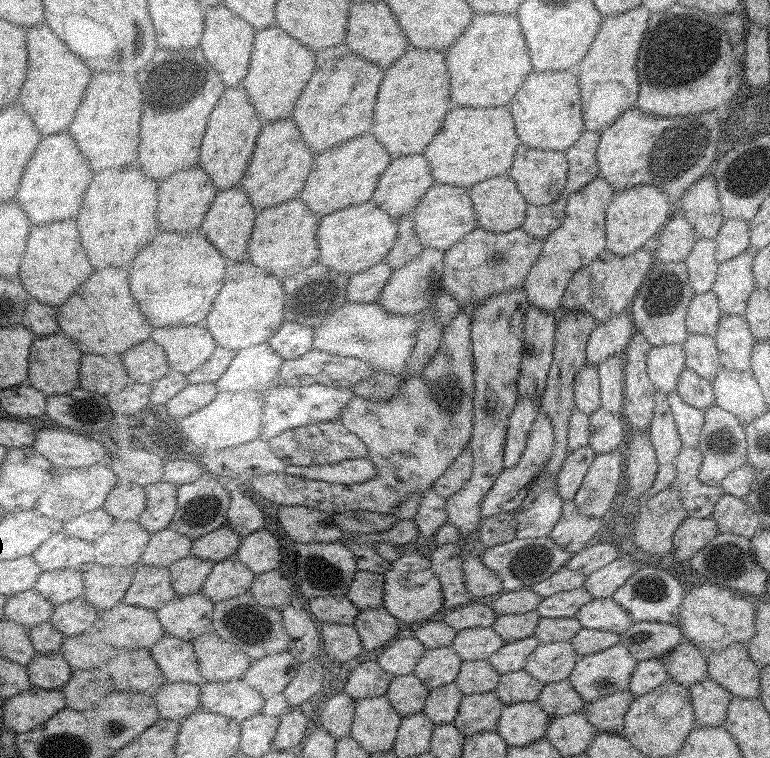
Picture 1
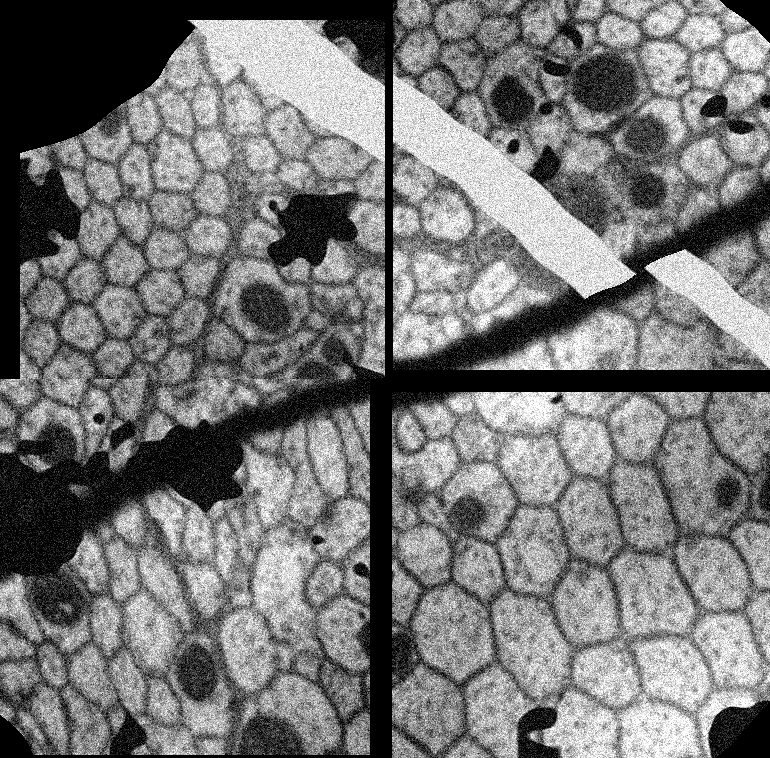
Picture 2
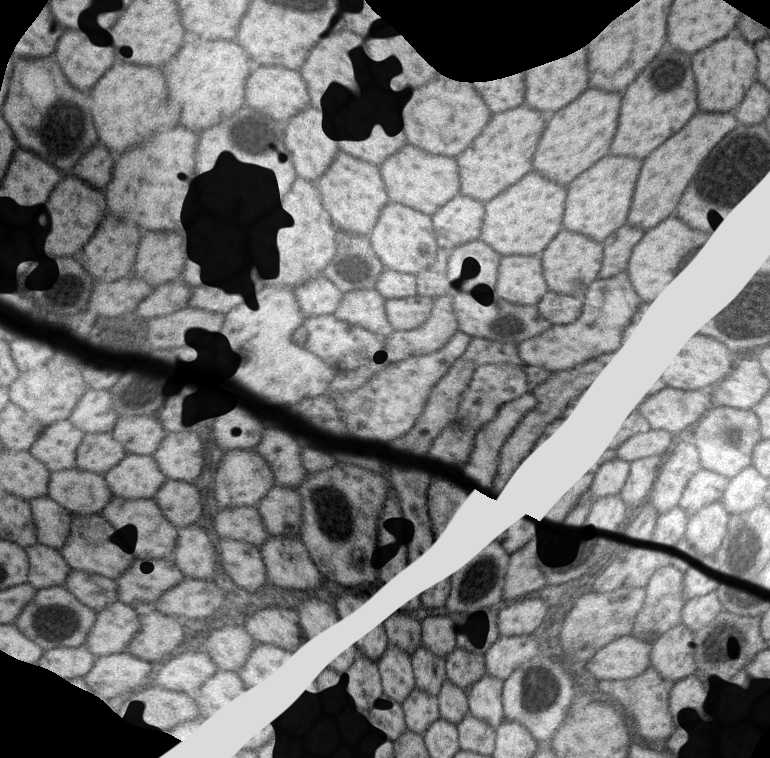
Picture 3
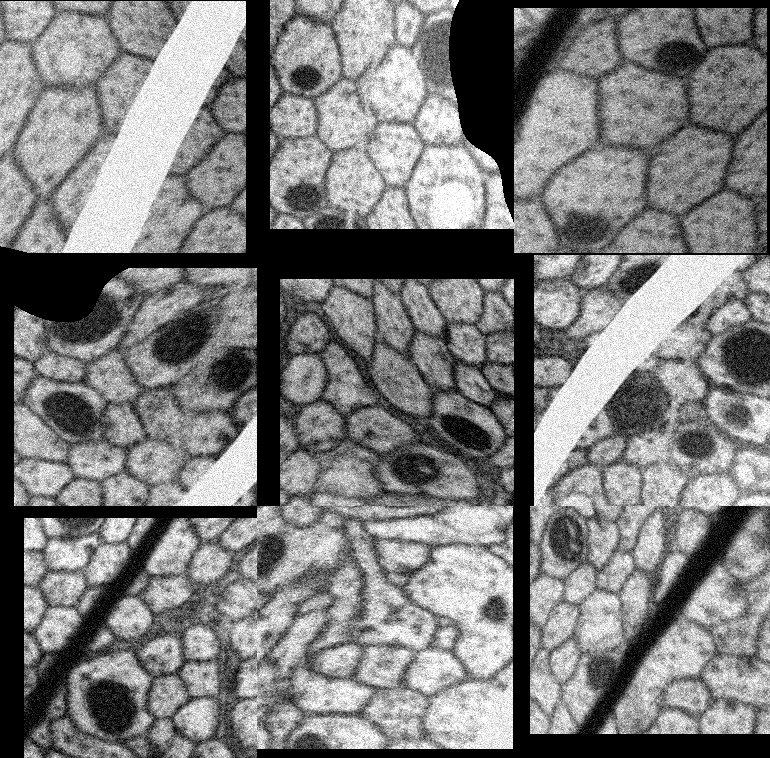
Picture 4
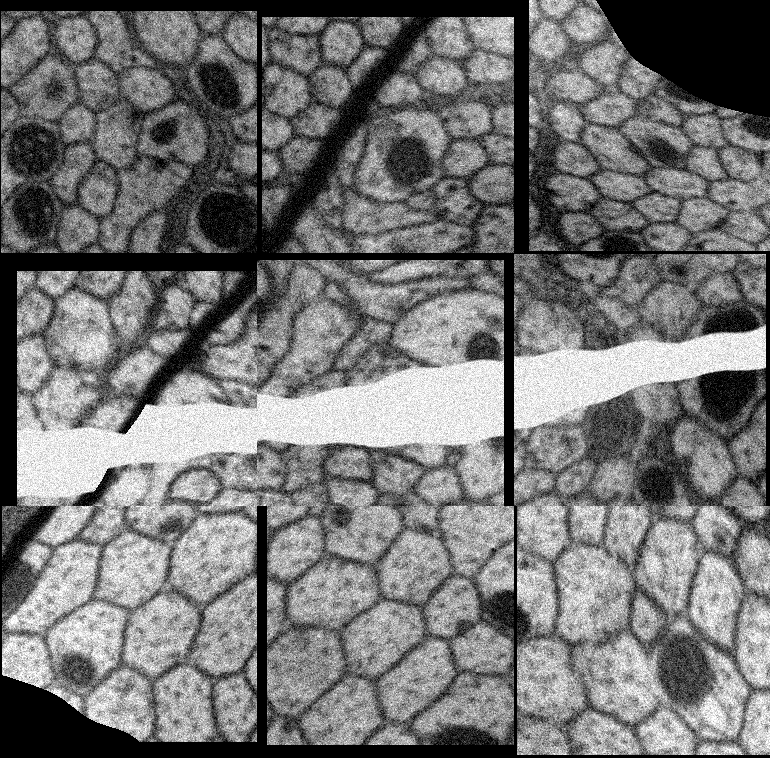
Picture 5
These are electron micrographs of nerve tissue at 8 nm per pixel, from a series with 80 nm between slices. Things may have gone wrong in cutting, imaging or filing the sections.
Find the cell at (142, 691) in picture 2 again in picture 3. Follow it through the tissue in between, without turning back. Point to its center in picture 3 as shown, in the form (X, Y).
(769, 458)

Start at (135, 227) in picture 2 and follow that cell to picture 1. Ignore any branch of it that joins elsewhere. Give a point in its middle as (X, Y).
(444, 704)

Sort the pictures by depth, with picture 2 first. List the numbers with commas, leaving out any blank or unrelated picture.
2, 4, 5, 3, 1

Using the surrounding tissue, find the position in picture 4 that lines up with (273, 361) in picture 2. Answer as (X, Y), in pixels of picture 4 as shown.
(73, 744)

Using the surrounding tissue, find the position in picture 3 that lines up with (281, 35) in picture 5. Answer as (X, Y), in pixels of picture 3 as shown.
(487, 750)

